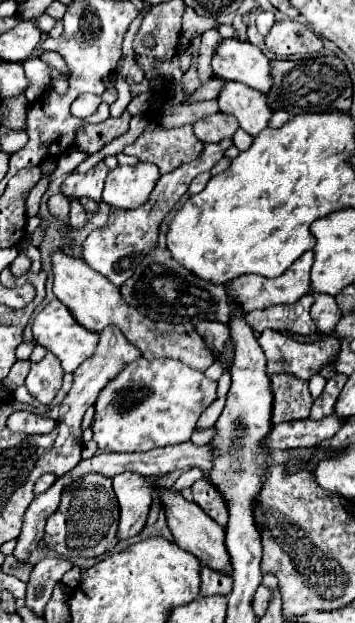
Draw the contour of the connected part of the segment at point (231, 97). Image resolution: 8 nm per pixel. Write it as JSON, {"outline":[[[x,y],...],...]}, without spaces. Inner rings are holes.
{"outline":[[[226,82],[218,104],[220,112],[236,116],[240,128],[244,128],[250,136],[258,136],[268,126],[272,116],[272,108],[268,108],[266,98],[260,92],[252,92],[252,88],[238,82]]]}

